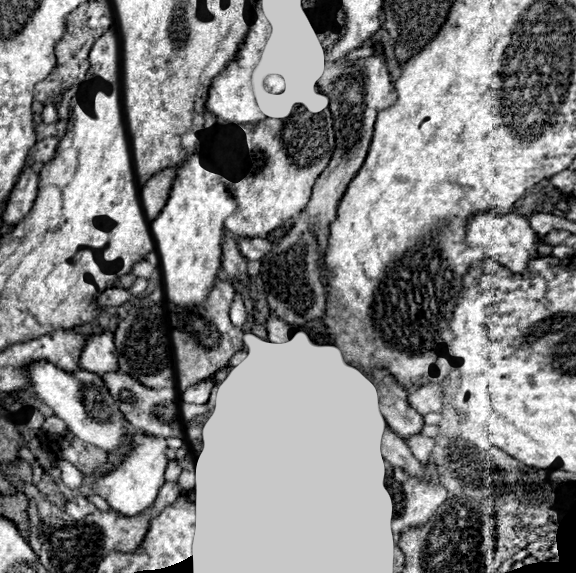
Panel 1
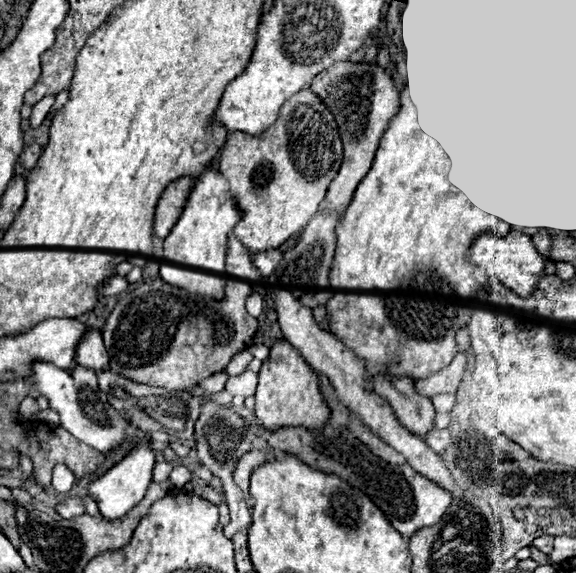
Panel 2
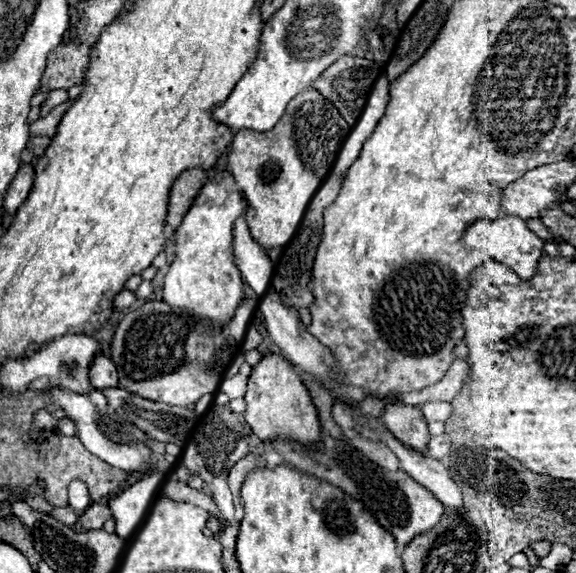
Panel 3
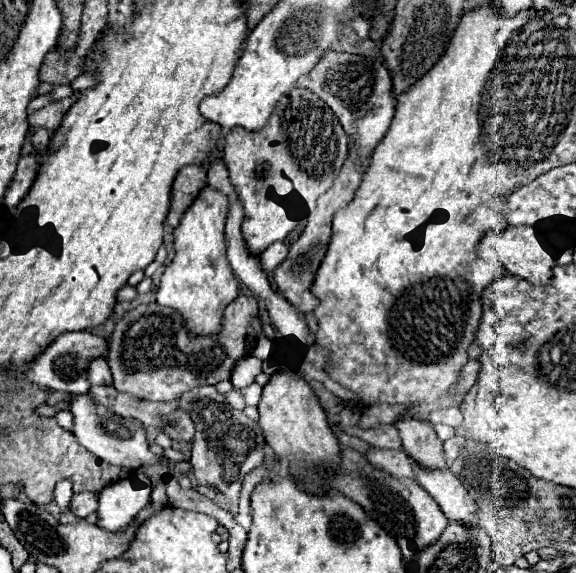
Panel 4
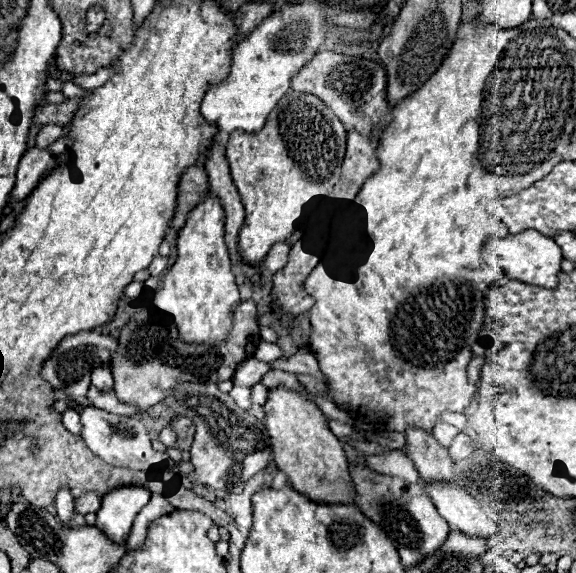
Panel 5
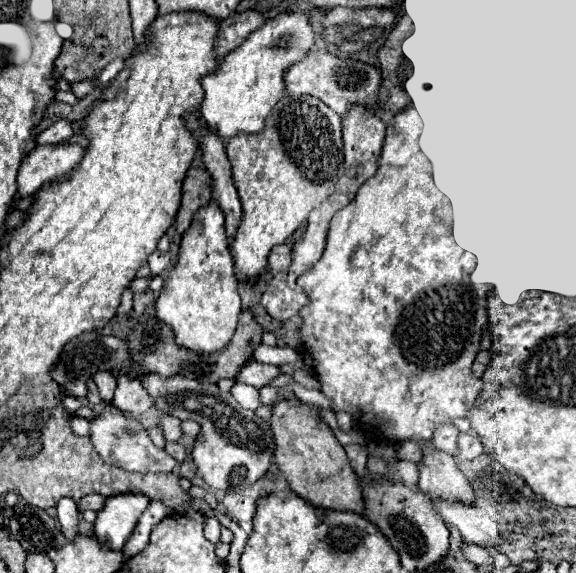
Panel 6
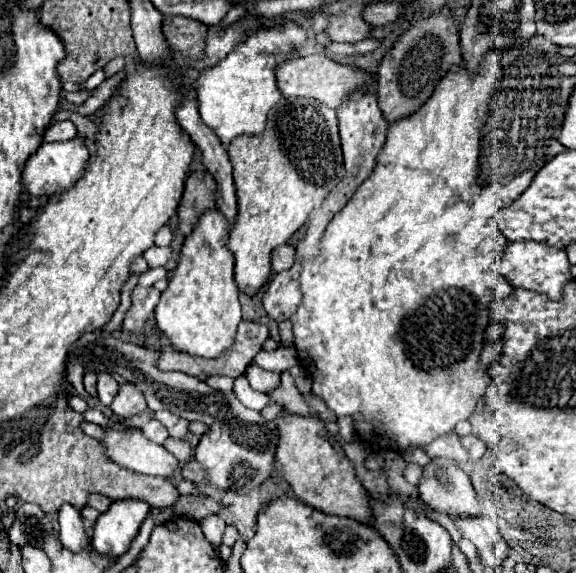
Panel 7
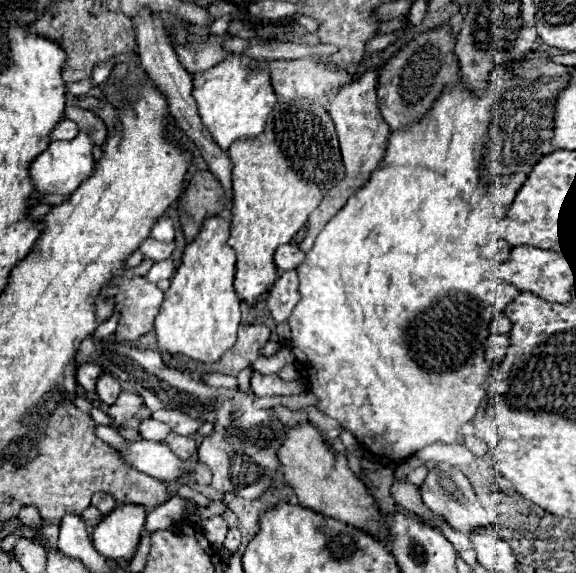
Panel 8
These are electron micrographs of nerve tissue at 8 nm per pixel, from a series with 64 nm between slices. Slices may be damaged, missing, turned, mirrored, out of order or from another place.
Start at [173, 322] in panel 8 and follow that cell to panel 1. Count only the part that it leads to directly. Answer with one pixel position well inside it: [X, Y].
[187, 241]

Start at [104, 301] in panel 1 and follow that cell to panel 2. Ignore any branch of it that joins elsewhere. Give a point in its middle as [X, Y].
[117, 284]

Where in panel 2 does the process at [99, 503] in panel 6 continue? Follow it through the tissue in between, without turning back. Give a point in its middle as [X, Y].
[72, 506]

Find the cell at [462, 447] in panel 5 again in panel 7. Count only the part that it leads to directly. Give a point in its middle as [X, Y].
[477, 448]

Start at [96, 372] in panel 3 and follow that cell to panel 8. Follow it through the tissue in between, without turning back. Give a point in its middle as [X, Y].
[108, 388]

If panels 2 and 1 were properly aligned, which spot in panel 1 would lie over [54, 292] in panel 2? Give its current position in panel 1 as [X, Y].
[63, 303]

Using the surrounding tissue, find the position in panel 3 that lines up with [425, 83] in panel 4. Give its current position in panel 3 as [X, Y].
[416, 78]

